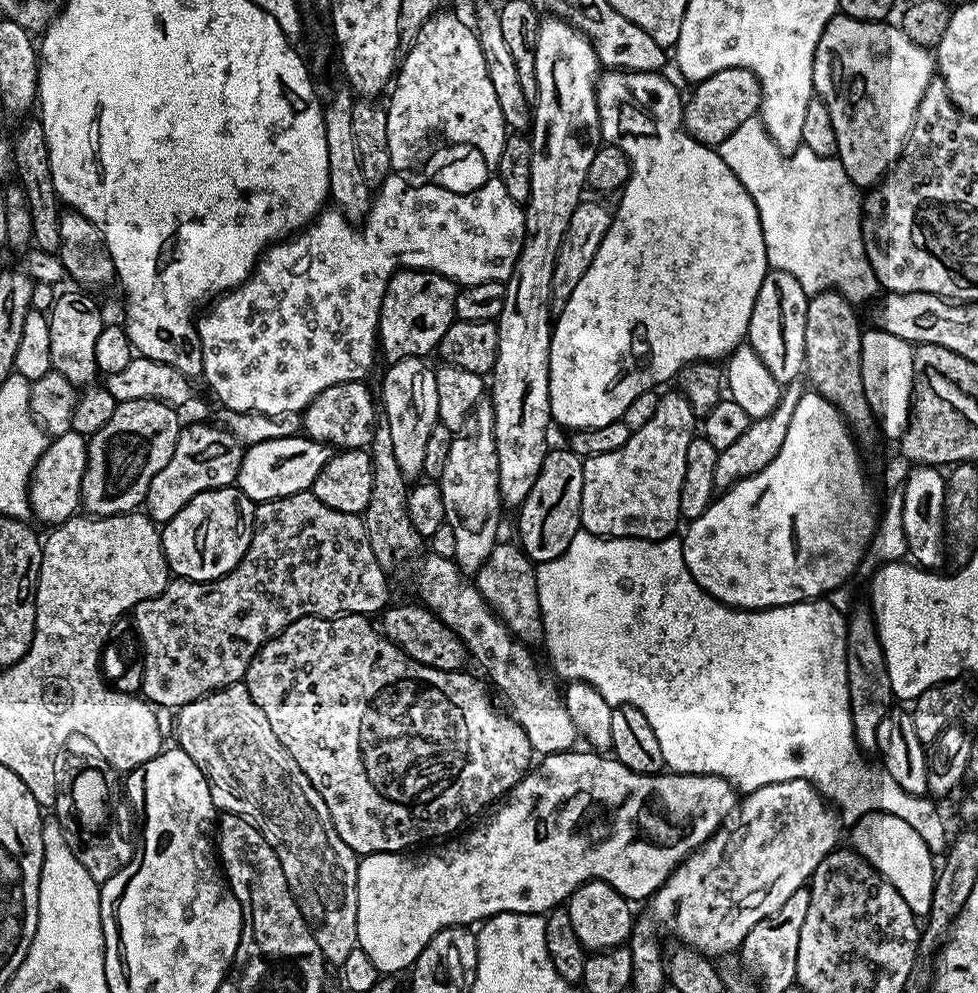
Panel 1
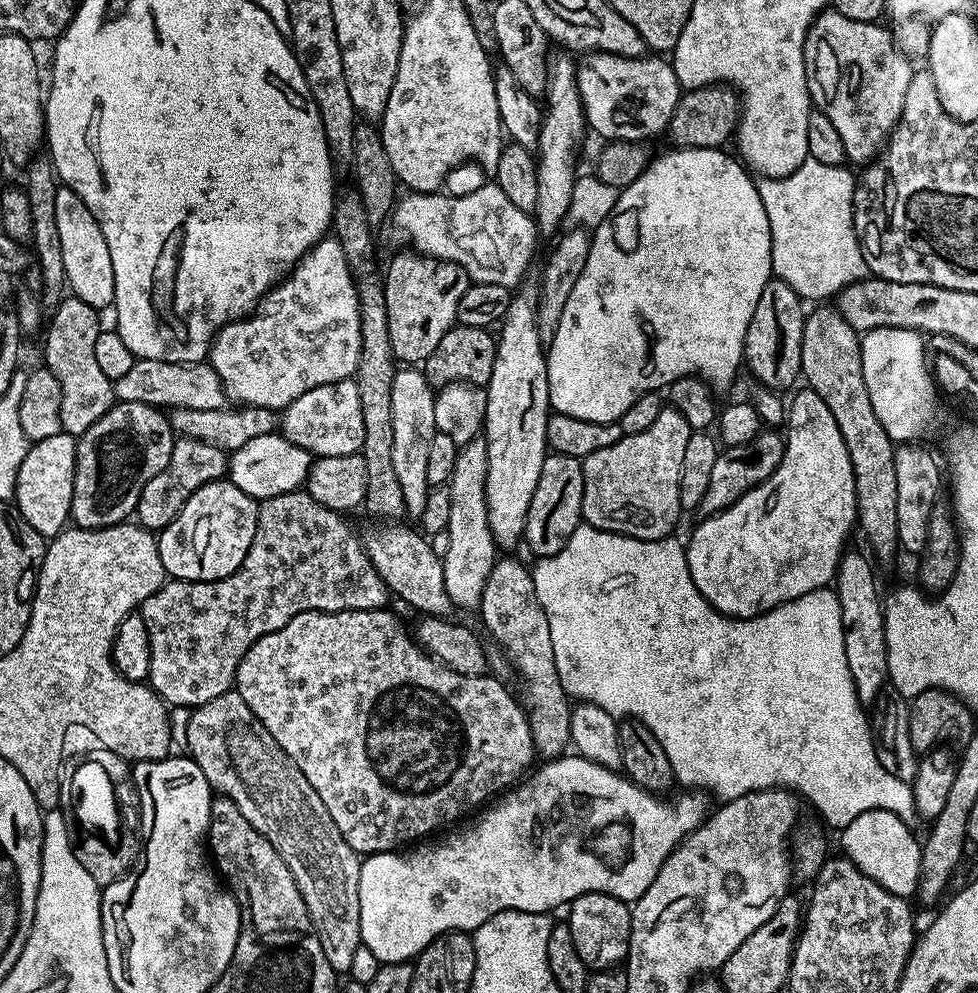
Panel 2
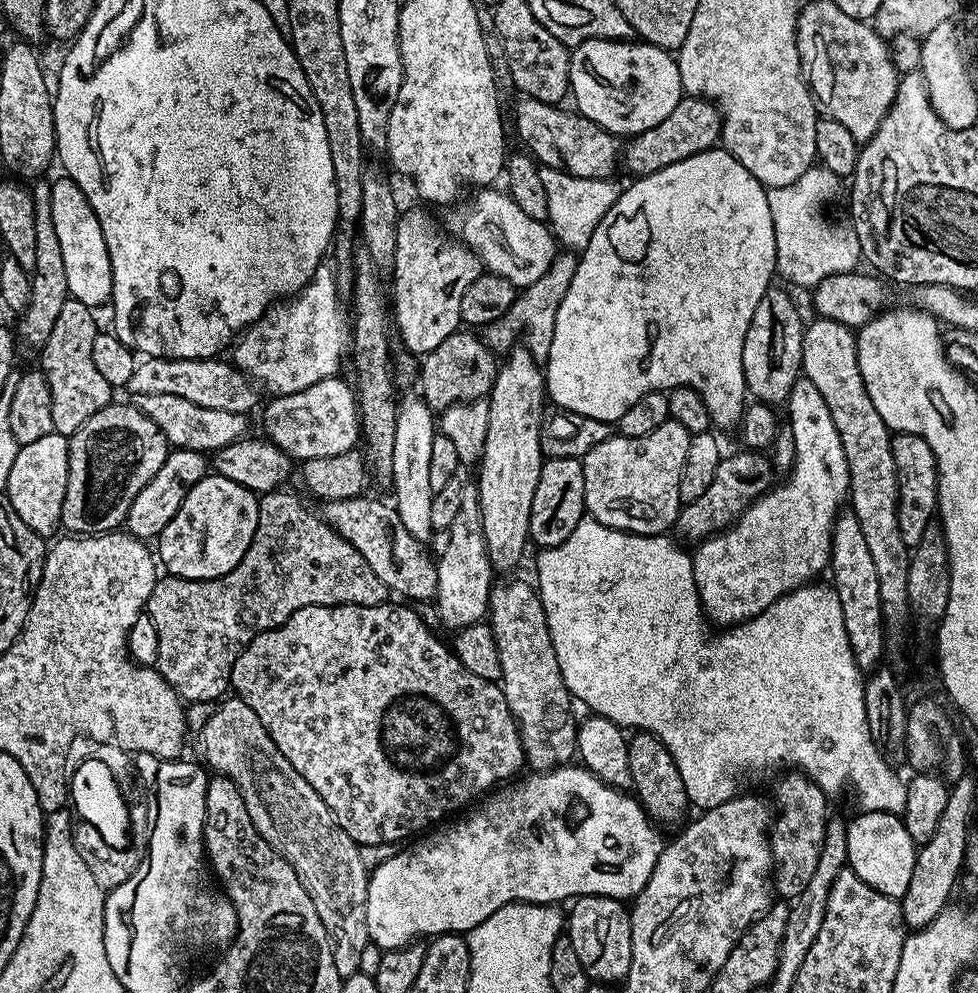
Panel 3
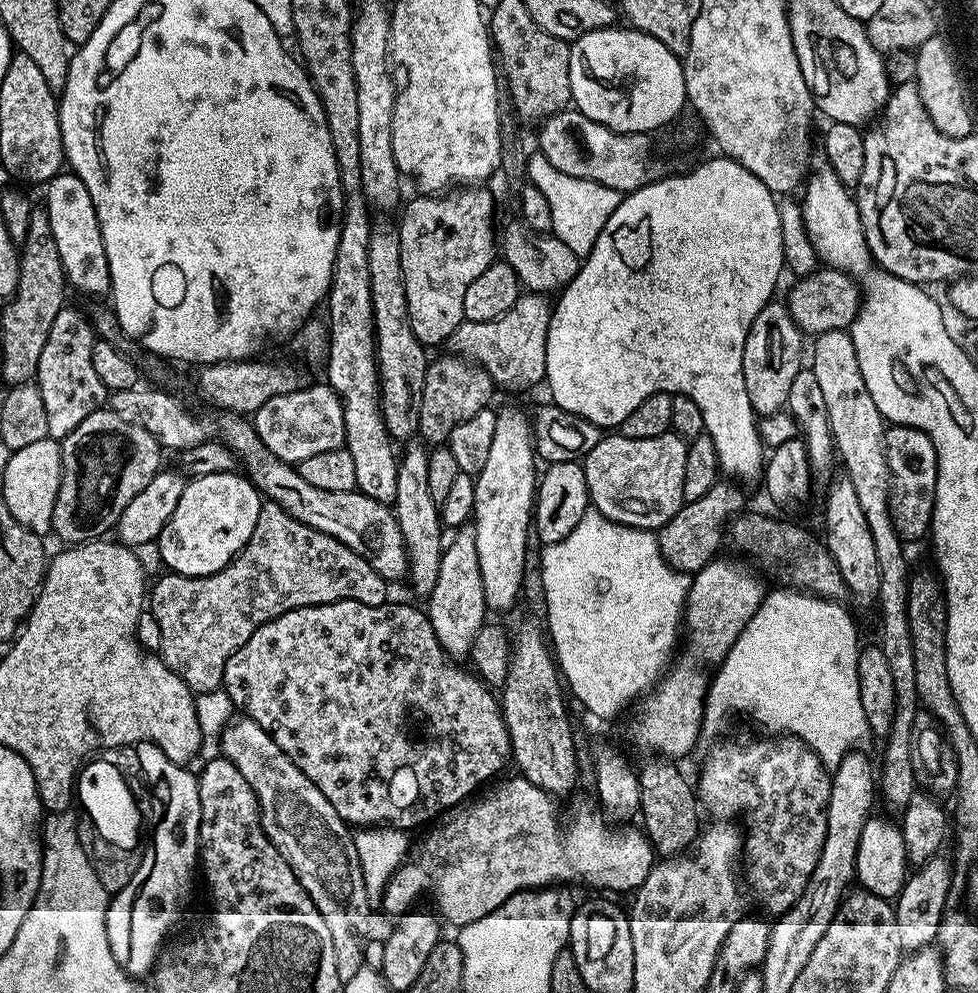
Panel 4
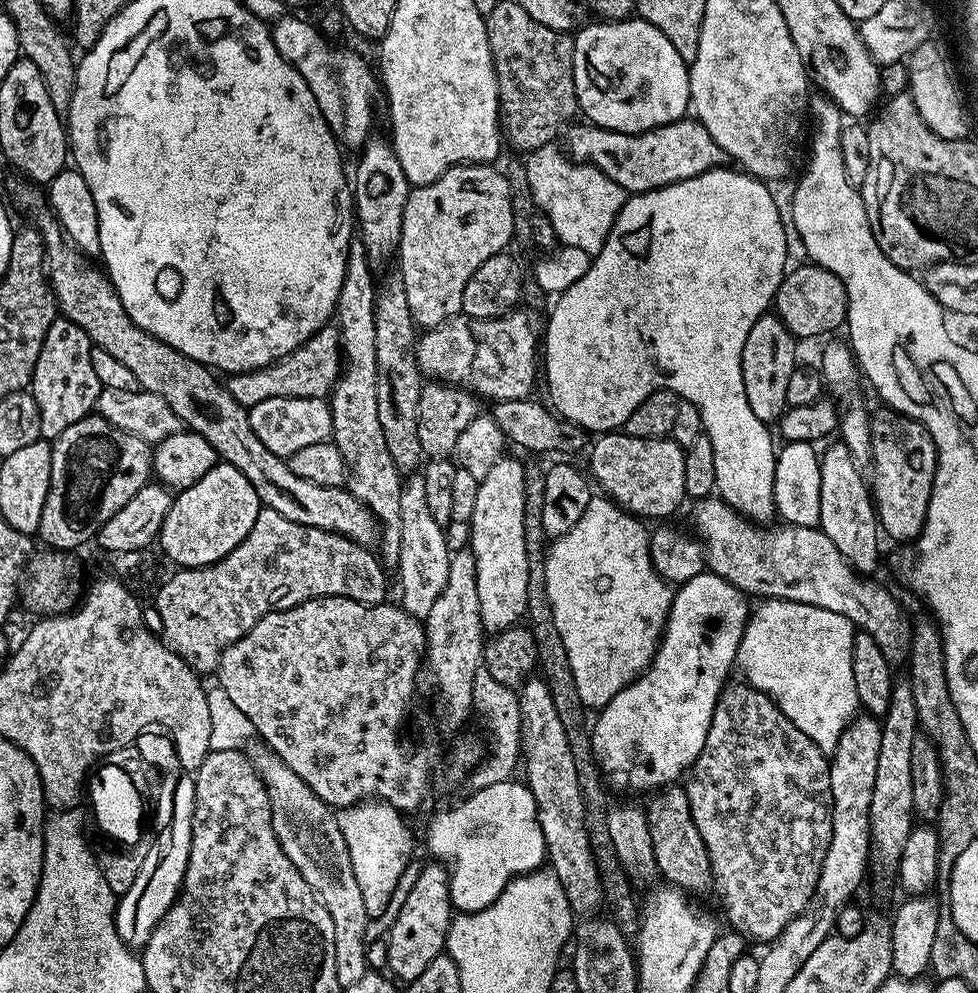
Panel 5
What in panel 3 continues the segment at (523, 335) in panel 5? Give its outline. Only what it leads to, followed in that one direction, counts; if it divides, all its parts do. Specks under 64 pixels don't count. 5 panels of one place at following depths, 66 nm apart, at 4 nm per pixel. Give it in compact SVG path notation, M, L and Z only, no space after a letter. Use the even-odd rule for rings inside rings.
M557 251L550 270L546 270L546 274L542 278L538 278L538 282L534 282L517 295L507 314L501 320L483 325L482 339L493 353L507 353L517 343L516 335L523 328L528 328L526 347L530 349L532 357L536 361L547 361L550 354L550 342L554 342L554 322L558 322L558 306L562 306L562 298L566 298L566 290L570 290L570 278L574 278L577 259L575 251Z

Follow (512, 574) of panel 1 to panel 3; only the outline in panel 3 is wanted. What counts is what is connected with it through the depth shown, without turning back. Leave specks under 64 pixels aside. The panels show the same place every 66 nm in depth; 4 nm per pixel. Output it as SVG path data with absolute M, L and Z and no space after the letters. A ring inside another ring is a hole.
M509 580L509 584L497 583L493 587L486 617L500 651L499 683L504 689L506 706L510 706L516 719L527 767L536 772L551 772L553 768L565 767L571 761L568 759L576 756L578 720L572 717L574 700L568 694L566 682L562 682L562 670L558 670L558 654L554 654L539 591L526 582Z

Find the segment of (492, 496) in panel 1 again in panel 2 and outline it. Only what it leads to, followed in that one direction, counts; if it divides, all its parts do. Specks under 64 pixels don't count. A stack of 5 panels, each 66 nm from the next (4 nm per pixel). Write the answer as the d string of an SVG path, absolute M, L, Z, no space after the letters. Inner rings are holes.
M483 438L459 445L460 453L454 462L454 470L448 478L447 490L450 494L450 522L448 534L450 546L447 547L444 561L446 592L450 594L457 609L479 609L482 590L486 590L486 578L496 565L498 549L486 510L486 466L488 465L488 444Z

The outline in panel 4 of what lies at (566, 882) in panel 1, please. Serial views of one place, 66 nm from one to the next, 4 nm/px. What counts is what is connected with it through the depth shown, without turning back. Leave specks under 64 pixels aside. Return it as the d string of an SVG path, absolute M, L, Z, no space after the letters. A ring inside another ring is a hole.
M519 774L513 776L513 780L501 779L499 782L496 782L501 782L501 784L493 783L491 786L485 787L479 794L473 795L471 798L465 800L464 803L456 805L455 808L448 809L447 812L443 813L443 815L427 829L427 831L429 830L428 837L421 842L420 849L416 852L416 857L414 857L414 852L411 858L404 860L400 868L389 878L389 882L382 893L382 903L384 902L384 908L392 915L392 918L403 916L405 912L409 911L409 909L415 905L412 903L414 903L423 892L428 891L432 891L432 900L436 903L437 909L435 908L435 911L438 913L439 919L444 922L449 920L450 923L456 924L455 926L463 926L470 922L478 922L478 918L486 918L486 914L498 910L498 906L505 904L514 894L538 888L547 888L549 886L560 886L563 885L563 880L577 880L578 883L589 884L592 888L609 888L612 892L628 892L627 894L635 893L636 889L642 886L642 882L646 882L646 878L650 874L654 863L654 853L652 851L652 843L639 827L616 826L620 828L611 828L611 826L607 824L609 821L606 819L605 813L598 807L597 801L589 798L589 800L576 800L569 806L568 817L564 820L564 833L560 836L560 816L556 813L557 801L538 786L531 784L525 776Z

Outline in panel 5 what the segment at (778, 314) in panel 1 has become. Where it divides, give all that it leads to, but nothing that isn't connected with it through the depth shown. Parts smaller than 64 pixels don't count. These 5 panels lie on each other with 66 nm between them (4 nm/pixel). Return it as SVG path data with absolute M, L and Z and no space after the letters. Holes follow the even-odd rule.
M765 314L750 326L750 334L746 334L746 346L742 346L742 382L746 386L746 402L750 402L750 410L763 424L775 425L789 407L786 398L786 386L790 382L790 374L798 367L796 360L797 337L775 314Z

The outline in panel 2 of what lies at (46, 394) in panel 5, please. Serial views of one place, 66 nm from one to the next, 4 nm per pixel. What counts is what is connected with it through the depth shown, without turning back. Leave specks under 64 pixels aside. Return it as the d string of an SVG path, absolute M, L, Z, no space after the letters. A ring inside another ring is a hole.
M68 296L61 299L53 312L55 314L48 328L48 337L44 340L43 363L54 374L54 378L58 378L62 388L60 427L79 438L117 403L116 390L113 381L102 374L94 358L94 341L102 331L97 309L87 306L81 299Z

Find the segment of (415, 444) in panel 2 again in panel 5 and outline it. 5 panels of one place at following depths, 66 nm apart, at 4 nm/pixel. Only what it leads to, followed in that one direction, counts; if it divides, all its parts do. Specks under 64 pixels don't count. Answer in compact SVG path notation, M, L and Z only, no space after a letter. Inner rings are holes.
M412 474L402 484L402 554L400 555L400 600L399 607L418 621L428 619L434 602L446 587L446 578L450 575L450 553L446 546L444 528L434 522L430 514L430 505L426 502L426 482L423 475Z

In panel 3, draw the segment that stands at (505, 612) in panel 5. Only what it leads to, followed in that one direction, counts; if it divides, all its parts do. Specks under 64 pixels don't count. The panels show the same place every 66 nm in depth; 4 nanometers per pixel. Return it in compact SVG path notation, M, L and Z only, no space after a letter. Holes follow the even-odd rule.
M516 346L503 357L496 370L496 381L487 397L490 423L486 429L486 446L478 465L480 480L480 509L482 510L482 534L486 542L486 554L497 573L511 573L519 559L526 555L530 537L530 506L534 502L534 490L538 486L538 474L545 457L540 451L540 419L546 407L546 376L541 365L532 357L526 346Z

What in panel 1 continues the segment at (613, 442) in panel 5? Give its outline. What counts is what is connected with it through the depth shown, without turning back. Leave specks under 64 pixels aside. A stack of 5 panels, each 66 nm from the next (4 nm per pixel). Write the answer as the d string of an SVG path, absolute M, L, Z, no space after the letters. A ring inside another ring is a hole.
M679 391L663 393L658 402L658 410L654 410L654 418L646 422L619 450L610 450L610 454L598 454L589 456L584 460L584 473L582 474L582 506L580 507L580 527L584 532L595 536L625 536L626 538L638 538L639 540L667 540L673 535L676 523L681 523L680 495L682 494L682 478L686 478L686 450L690 450L690 442L698 432L698 417L690 410L690 404Z

